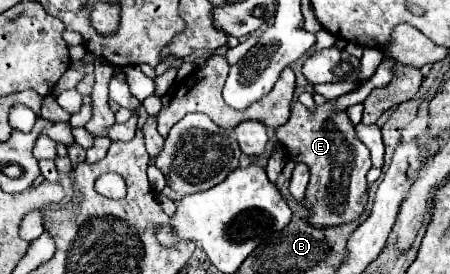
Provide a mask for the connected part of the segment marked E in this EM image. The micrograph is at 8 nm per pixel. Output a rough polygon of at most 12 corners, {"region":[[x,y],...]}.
{"region":[[332,100],[300,102],[276,130],[310,170],[316,228],[352,222],[368,202],[368,148]]}

